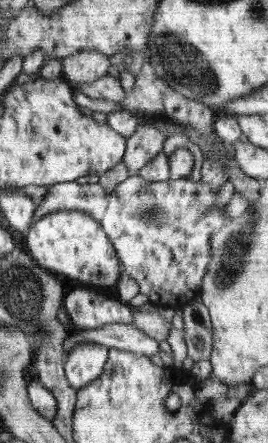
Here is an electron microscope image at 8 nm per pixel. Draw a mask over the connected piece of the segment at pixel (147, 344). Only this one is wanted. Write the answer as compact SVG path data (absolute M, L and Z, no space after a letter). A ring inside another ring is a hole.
M113 323L104 325L101 329L80 330L69 333L63 342L65 358L71 352L72 347L90 341L99 345L103 344L109 350L114 347L135 355L142 354L147 358L151 358L160 351L159 342L137 329L133 324Z

